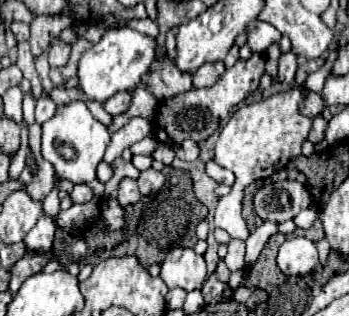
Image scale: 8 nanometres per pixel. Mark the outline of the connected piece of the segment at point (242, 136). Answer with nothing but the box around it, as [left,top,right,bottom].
[214,84,312,242]

